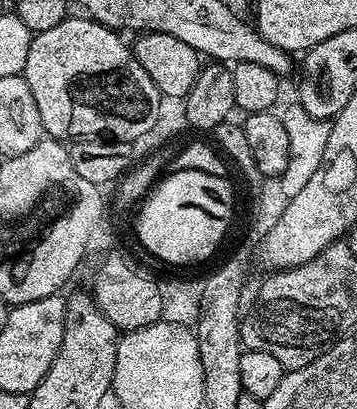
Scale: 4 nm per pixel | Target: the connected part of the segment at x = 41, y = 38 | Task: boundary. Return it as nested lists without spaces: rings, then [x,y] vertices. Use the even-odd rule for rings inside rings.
[[[64,18],[56,26],[37,33],[31,39],[28,50],[25,77],[28,86],[32,86],[32,98],[36,98],[36,107],[40,109],[42,131],[47,137],[62,138],[65,132],[71,132],[74,138],[90,138],[97,134],[102,138],[115,141],[129,141],[147,134],[157,124],[162,93],[156,82],[148,78],[144,66],[133,54],[131,45],[121,40],[113,28],[105,28],[95,20]]]

